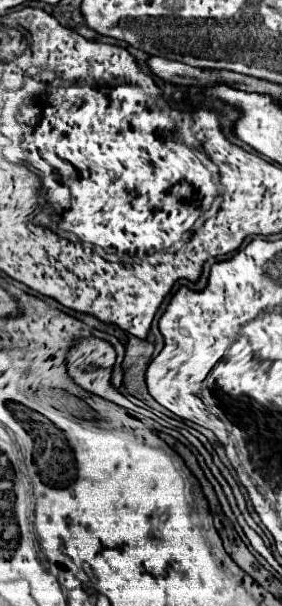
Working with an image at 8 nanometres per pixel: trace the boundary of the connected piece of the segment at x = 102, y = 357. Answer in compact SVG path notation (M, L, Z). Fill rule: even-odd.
M80 339L68 353L68 375L82 389L140 413L140 407L136 403L130 403L112 385L110 379L112 379L114 361L116 361L116 351L108 341Z

